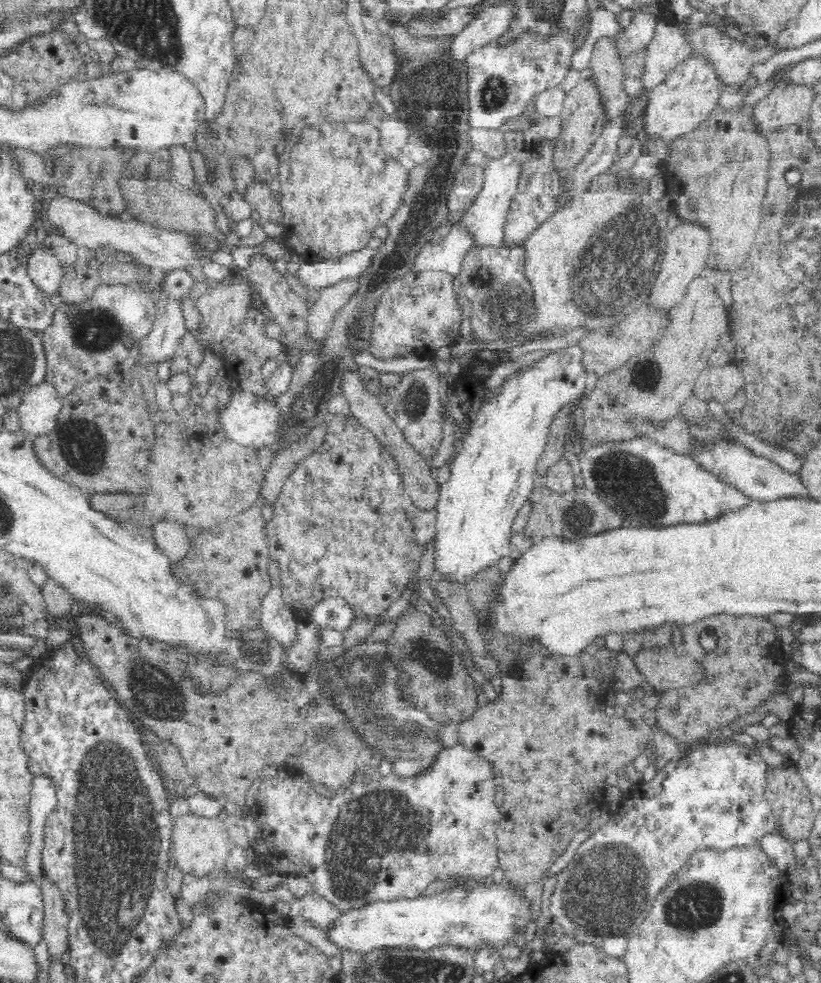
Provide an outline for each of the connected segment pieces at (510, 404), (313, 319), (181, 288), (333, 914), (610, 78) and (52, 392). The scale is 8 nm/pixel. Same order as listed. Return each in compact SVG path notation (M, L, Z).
M578 344L564 349L558 348L549 353L544 353L544 351L538 353L534 356L537 361L534 361L531 365L526 365L525 368L522 368L522 372L514 372L514 374L507 377L501 385L502 390L500 394L486 402L482 408L478 409L476 420L469 423L469 431L463 438L462 449L458 450L456 458L454 458L454 460L450 462L450 466L448 466L450 476L448 476L440 486L438 485L437 499L434 508L436 511L436 532L433 539L433 572L436 578L443 579L443 582L449 584L449 586L462 587L462 589L467 590L467 588L465 588L466 585L474 582L474 579L478 578L478 576L482 575L484 572L488 572L488 570L496 567L497 563L500 562L502 558L510 556L510 539L514 534L511 526L518 514L518 510L527 503L527 496L531 493L533 483L536 481L536 462L541 458L544 451L544 446L547 442L547 432L550 430L549 427L554 421L555 414L560 411L560 408L571 403L571 401L586 388L586 378L588 378L589 375L582 365L582 356L583 351Z
M352 276L350 280L320 290L316 302L308 306L309 318L305 336L310 341L320 342L327 335L335 314L349 302L354 292L358 292L358 278L360 277Z
M176 268L170 272L164 272L162 282L160 282L160 294L158 294L158 302L156 302L156 320L154 322L153 330L144 339L139 342L140 353L139 363L141 366L150 366L150 362L166 362L168 358L172 358L180 353L180 344L186 334L184 311L182 311L182 304L184 300L189 299L192 286L196 280L192 278L192 274L185 270L185 268Z
M309 890L291 904L288 916L293 918L300 915L302 918L310 920L315 928L327 932L334 924L334 920L338 920L343 913L328 899L320 896L314 890Z
M601 36L590 52L589 67L606 99L606 116L624 114L630 98L622 92L622 52L615 36Z
M44 380L21 397L17 414L21 429L31 437L46 435L56 426L63 408L60 397L62 392L52 383Z

